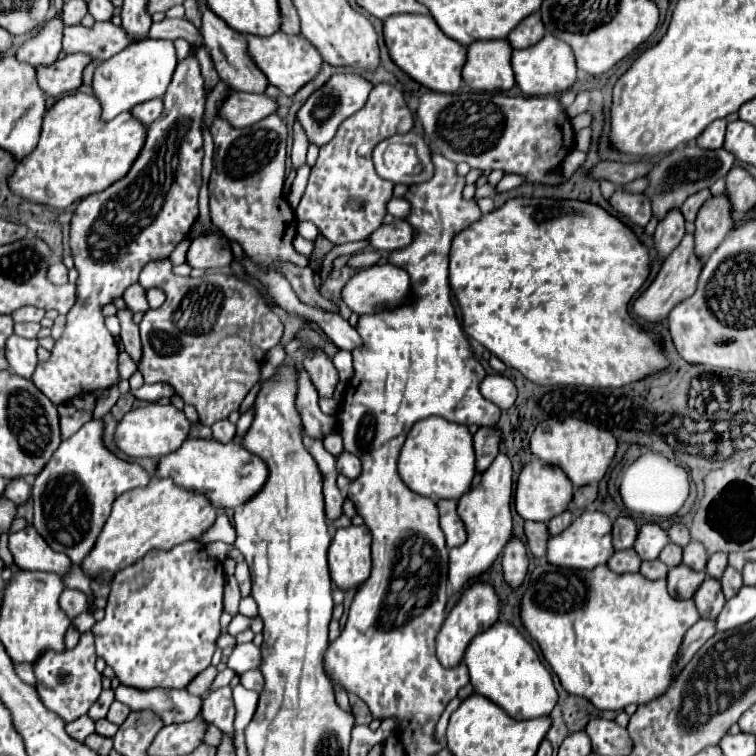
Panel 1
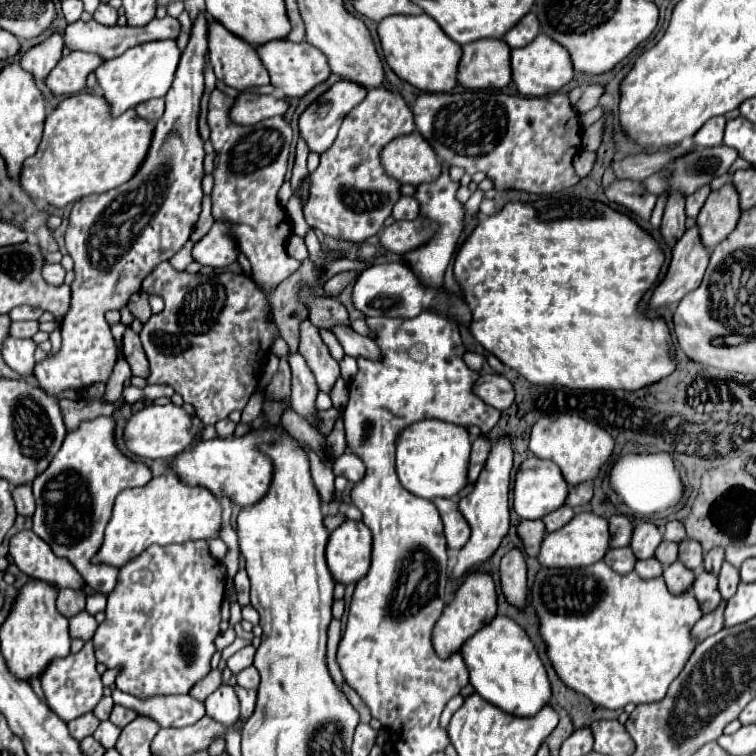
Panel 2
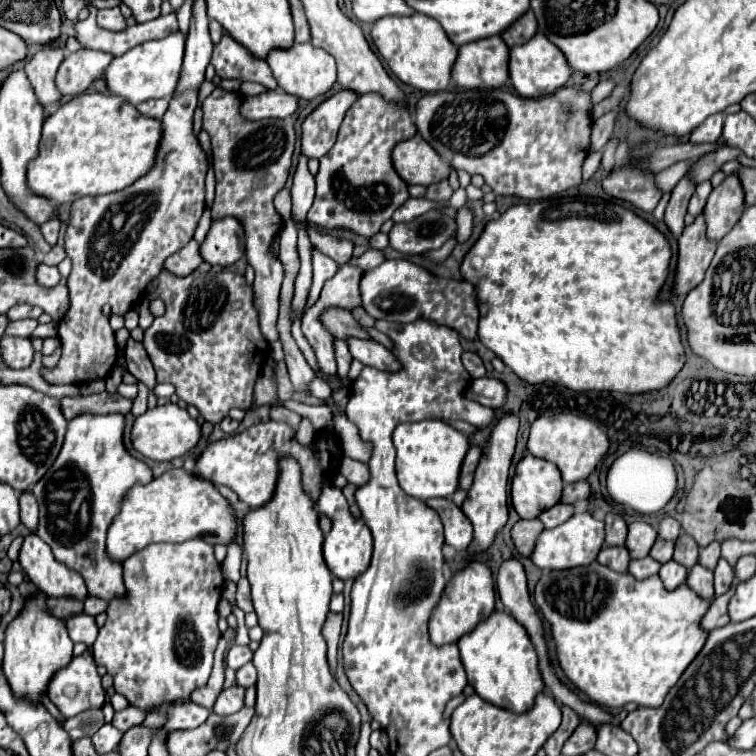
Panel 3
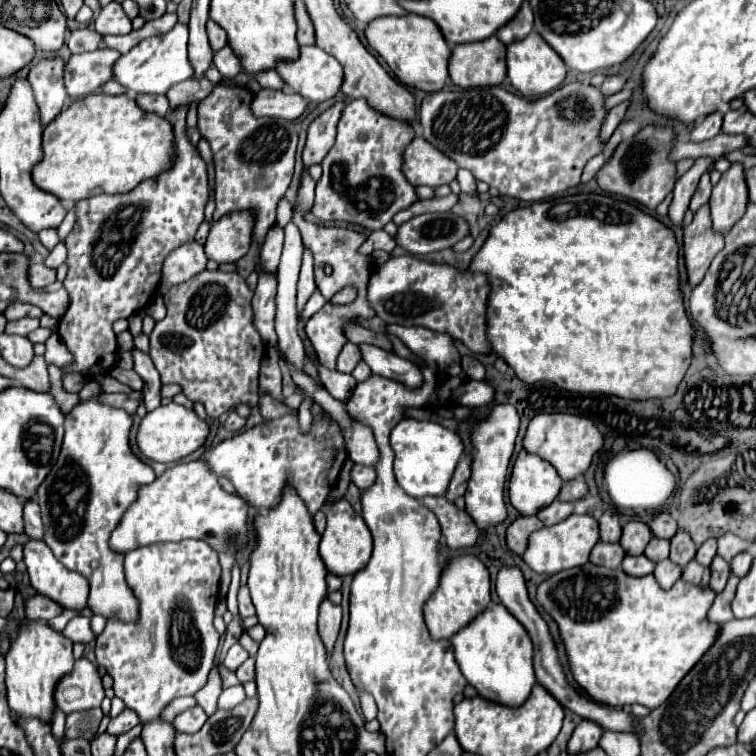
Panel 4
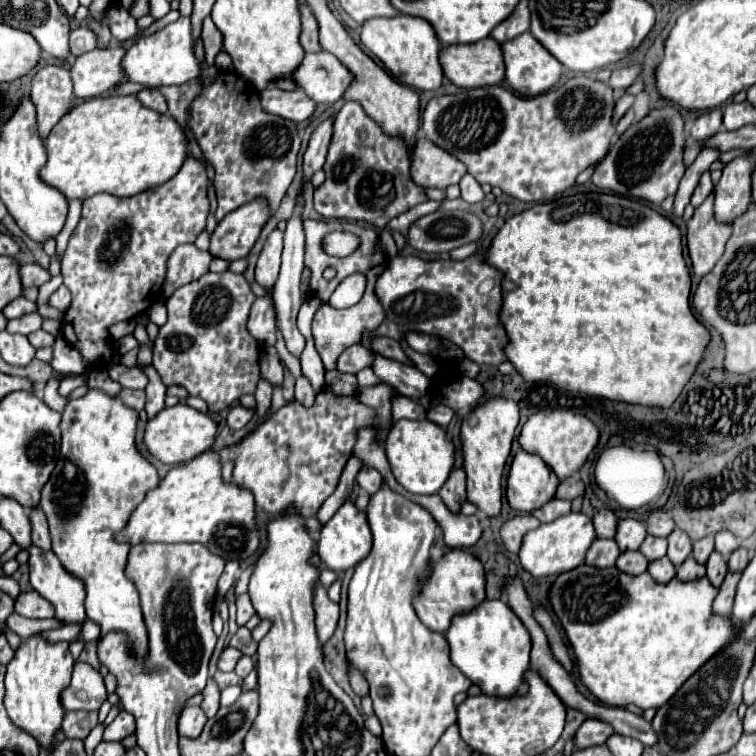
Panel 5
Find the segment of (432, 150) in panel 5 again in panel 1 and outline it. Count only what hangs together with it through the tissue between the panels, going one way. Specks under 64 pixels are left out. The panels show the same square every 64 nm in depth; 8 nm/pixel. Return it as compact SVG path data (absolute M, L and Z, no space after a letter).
M420 130L390 136L376 144L372 152L376 172L394 184L420 184L432 178L430 146Z

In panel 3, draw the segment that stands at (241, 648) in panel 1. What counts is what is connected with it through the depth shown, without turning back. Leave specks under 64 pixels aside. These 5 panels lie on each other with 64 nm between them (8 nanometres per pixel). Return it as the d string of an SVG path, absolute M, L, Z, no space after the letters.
M232 646L226 654L226 664L232 670L238 670L240 666L248 664L252 660L252 650L248 646Z

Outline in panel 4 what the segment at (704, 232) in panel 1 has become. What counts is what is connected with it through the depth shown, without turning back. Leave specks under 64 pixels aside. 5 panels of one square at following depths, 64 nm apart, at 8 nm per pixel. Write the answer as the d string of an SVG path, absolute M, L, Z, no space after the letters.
M732 164L720 178L720 182L712 188L710 196L710 216L714 232L728 232L736 220L746 212L748 190L744 182L744 168L740 164Z

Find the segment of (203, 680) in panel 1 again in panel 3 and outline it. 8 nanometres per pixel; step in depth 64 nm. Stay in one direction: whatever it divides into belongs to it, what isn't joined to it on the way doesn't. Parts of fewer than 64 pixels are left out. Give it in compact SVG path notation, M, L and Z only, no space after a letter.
M231 627L222 634L214 652L214 668L212 668L212 674L210 674L206 686L204 688L196 688L196 692L190 694L190 698L200 706L212 708L216 696L222 690L222 684L224 684L224 653L233 634L234 630Z

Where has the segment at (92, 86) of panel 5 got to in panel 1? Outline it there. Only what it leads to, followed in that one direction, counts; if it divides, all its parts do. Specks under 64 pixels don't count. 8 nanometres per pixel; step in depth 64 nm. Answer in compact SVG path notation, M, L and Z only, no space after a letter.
M72 54L72 56L62 56L60 60L56 60L56 64L36 68L40 90L56 98L74 92L82 84L82 70L90 60L92 60L90 56Z

